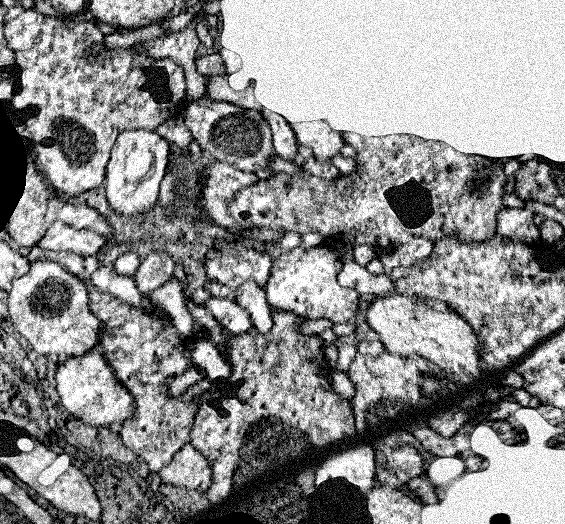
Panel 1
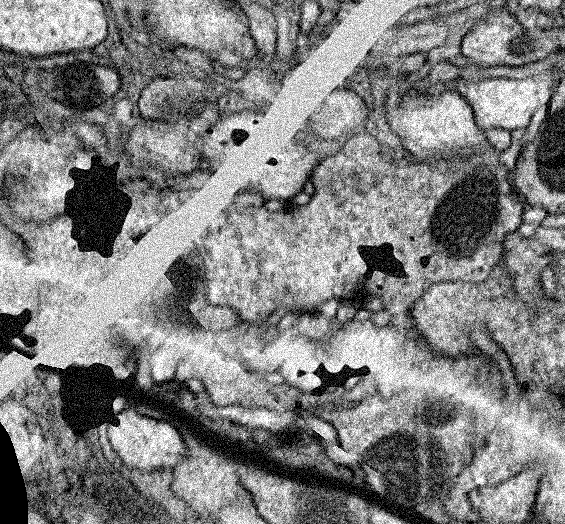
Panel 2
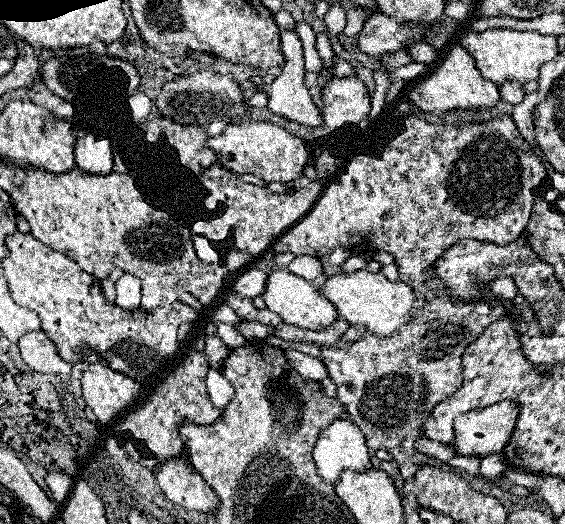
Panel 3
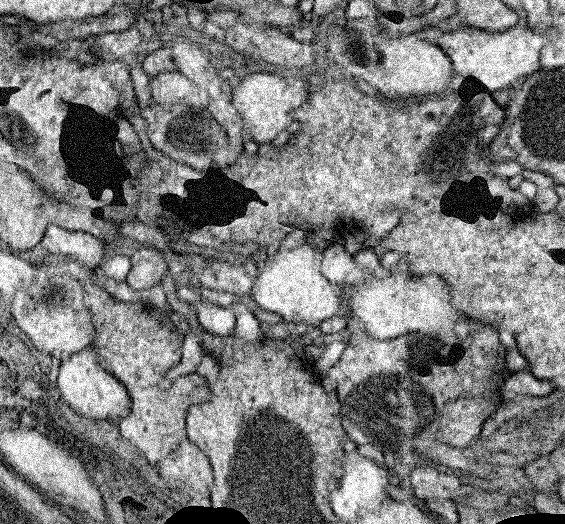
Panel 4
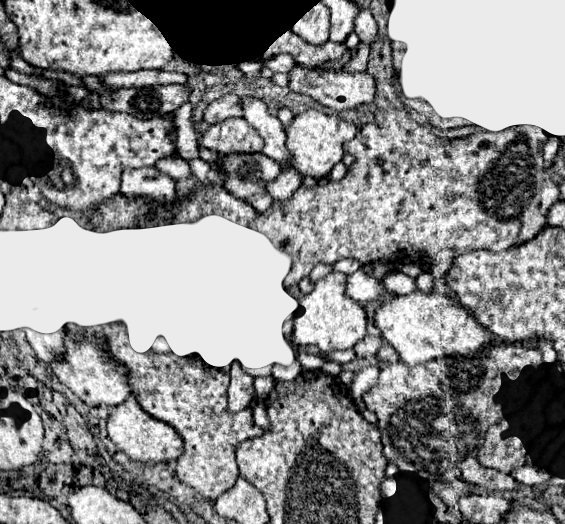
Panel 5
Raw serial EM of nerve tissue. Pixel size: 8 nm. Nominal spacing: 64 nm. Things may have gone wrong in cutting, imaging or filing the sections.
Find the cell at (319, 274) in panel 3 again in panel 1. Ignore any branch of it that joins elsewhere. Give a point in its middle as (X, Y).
(354, 275)

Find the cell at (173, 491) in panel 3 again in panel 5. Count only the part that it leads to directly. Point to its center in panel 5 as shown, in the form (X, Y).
(246, 504)

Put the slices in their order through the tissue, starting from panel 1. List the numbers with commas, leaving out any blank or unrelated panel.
1, 4, 5, 2, 3

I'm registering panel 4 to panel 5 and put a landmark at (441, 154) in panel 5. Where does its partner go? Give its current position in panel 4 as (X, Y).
(384, 126)

